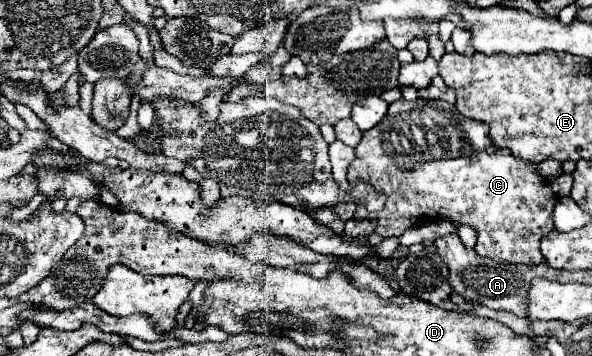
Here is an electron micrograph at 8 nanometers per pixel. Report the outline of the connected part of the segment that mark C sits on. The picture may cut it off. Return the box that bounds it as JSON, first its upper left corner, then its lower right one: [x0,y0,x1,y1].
[348,99,556,265]

